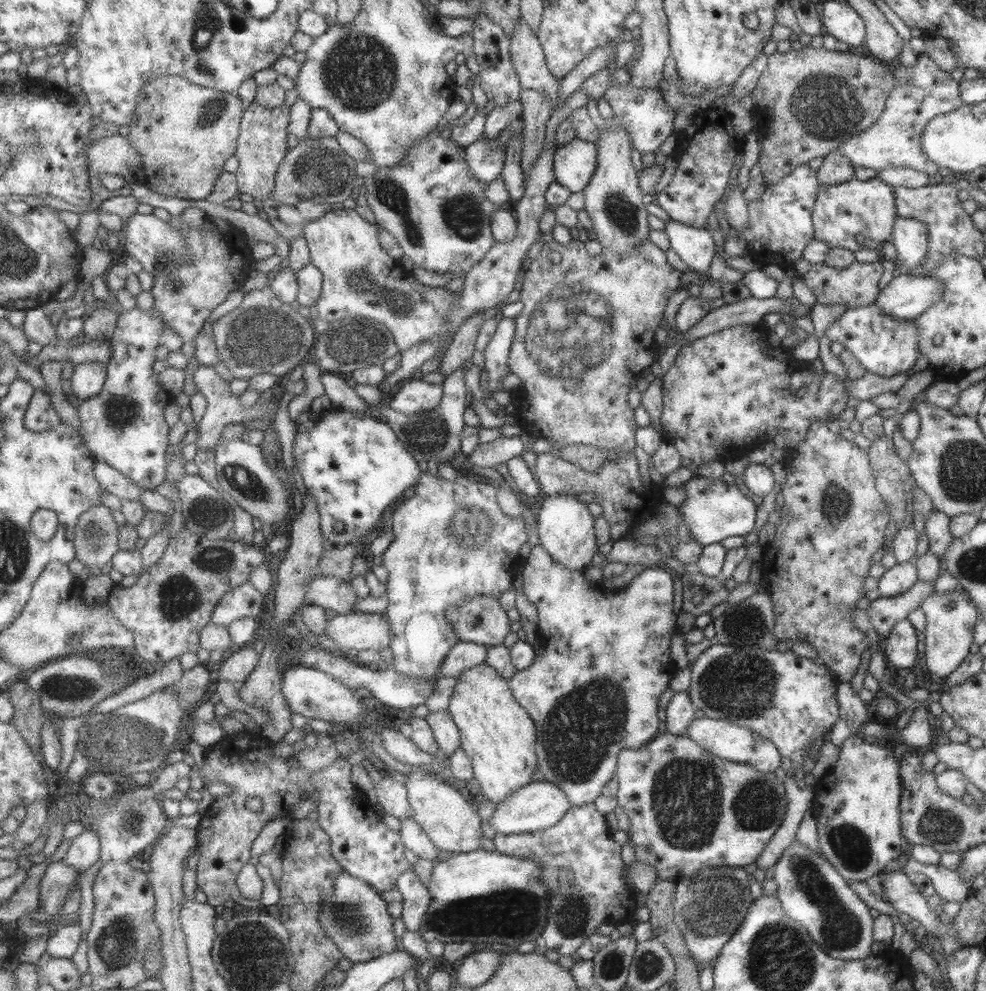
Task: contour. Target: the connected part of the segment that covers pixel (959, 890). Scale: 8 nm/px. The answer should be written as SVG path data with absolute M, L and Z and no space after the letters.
M911 858L905 863L905 867L909 875L925 875L942 903L951 901L961 904L969 897L970 886L967 886L967 883L961 880L961 876L953 870L947 870L939 864L922 864Z

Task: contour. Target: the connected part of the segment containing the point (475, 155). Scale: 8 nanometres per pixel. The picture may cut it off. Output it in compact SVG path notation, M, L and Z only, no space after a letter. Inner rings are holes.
M495 139L475 142L465 150L466 161L477 180L489 183L501 178L508 152L495 143Z

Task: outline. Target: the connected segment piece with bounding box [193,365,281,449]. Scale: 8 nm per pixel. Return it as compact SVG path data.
M199 365L197 370L193 372L194 384L198 388L198 392L201 392L208 401L208 410L205 417L198 424L199 437L197 440L197 449L210 449L217 447L220 444L223 431L227 425L235 424L239 425L245 421L256 421L262 418L271 418L271 414L275 414L280 400L275 398L268 399L264 402L259 402L256 406L253 406L251 410L245 410L243 404L241 404L241 395L235 396L233 390L231 390L231 384L229 381L223 380L223 376L219 376L219 372L215 368Z

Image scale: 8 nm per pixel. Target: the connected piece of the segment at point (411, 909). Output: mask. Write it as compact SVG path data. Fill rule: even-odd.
M413 868L399 878L397 890L404 899L404 913L402 914L408 930L415 933L422 932L424 918L432 903L432 896L426 884L423 884Z

